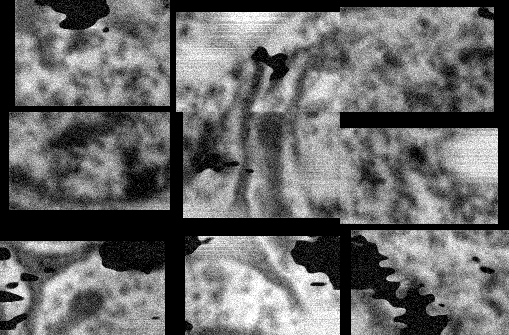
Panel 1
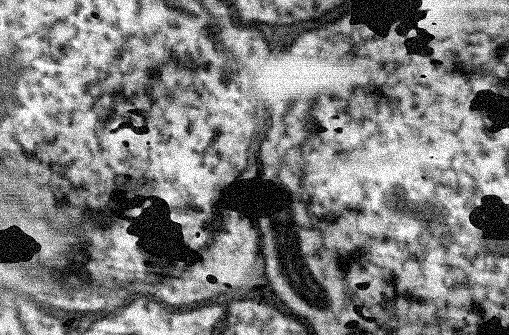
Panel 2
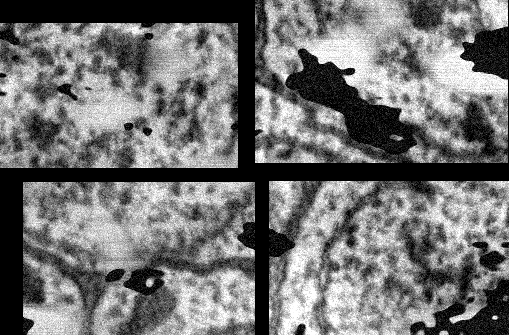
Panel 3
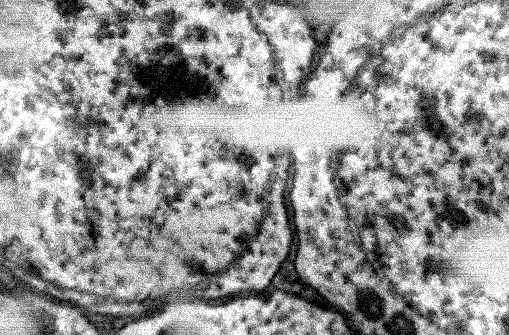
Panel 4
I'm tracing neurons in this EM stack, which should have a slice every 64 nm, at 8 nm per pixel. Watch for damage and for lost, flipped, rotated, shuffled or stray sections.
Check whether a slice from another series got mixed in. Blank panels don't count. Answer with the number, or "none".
none

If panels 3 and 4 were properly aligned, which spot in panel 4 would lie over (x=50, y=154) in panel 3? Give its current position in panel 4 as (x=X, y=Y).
(x=98, y=187)

